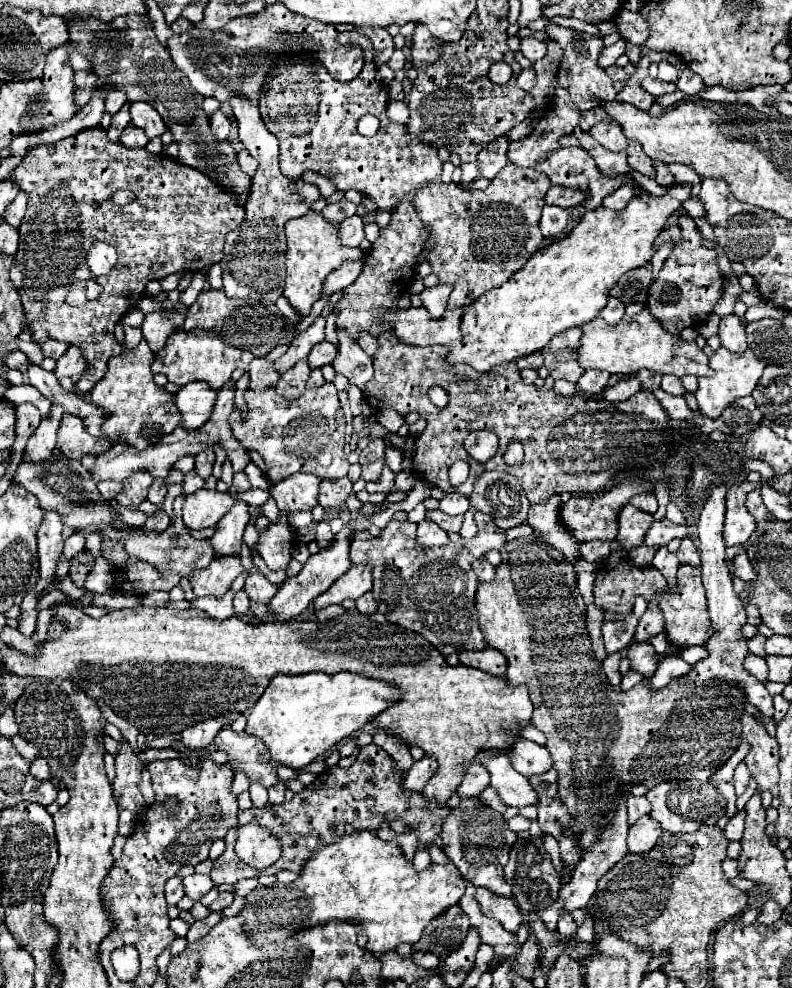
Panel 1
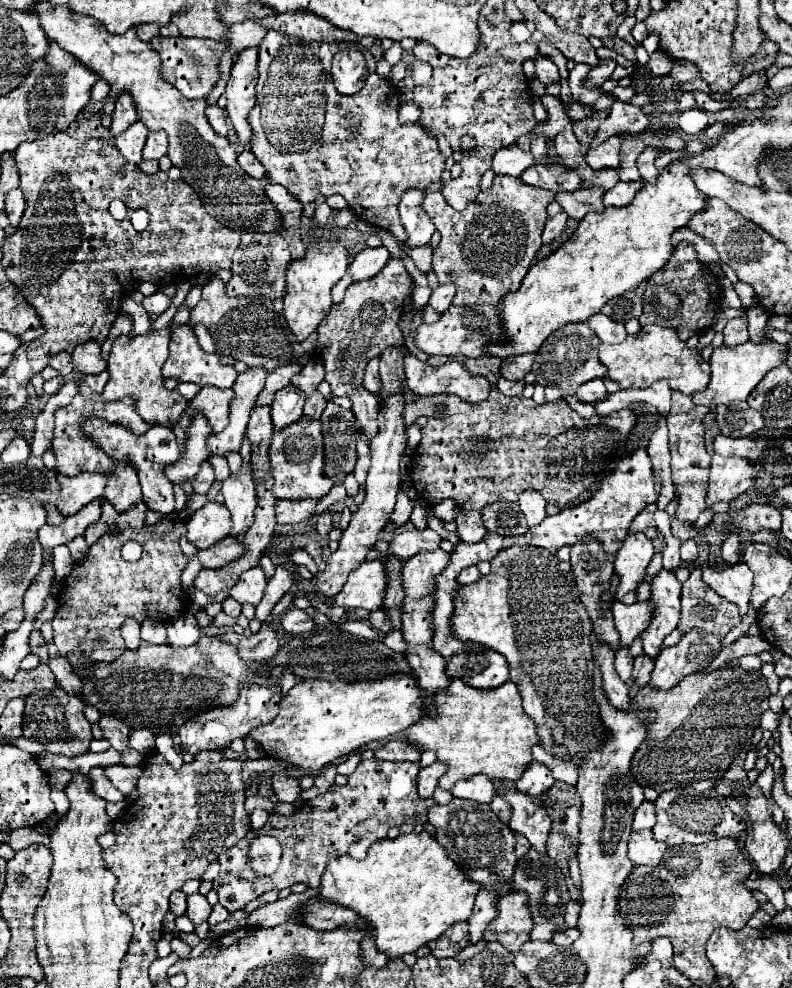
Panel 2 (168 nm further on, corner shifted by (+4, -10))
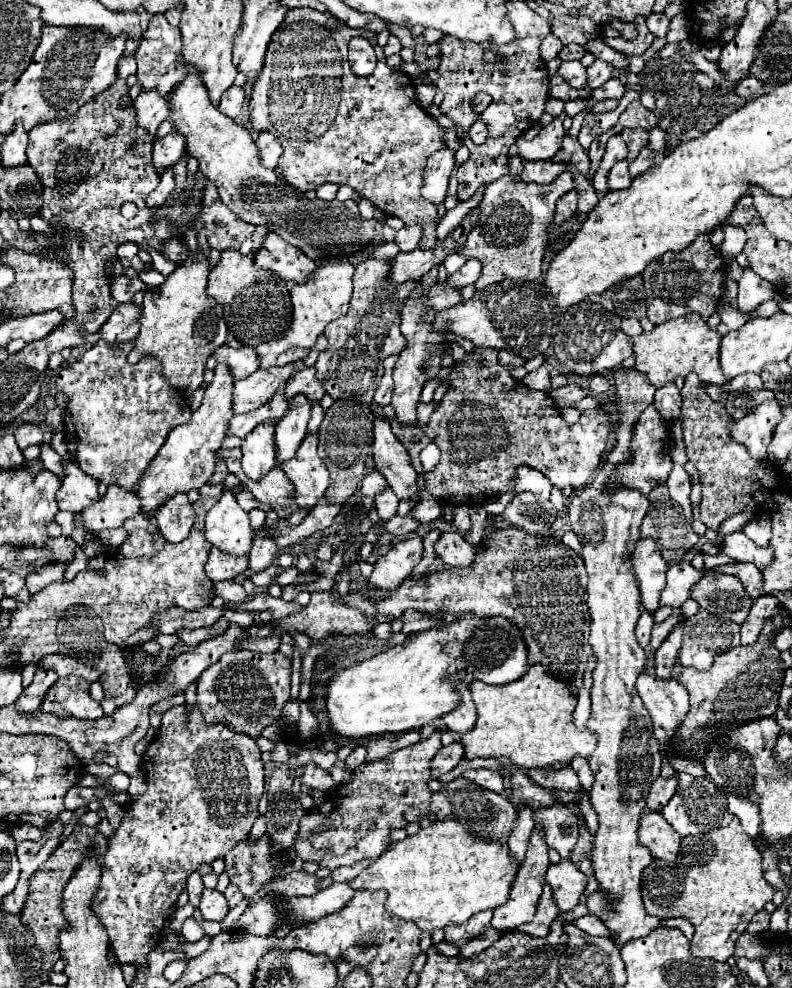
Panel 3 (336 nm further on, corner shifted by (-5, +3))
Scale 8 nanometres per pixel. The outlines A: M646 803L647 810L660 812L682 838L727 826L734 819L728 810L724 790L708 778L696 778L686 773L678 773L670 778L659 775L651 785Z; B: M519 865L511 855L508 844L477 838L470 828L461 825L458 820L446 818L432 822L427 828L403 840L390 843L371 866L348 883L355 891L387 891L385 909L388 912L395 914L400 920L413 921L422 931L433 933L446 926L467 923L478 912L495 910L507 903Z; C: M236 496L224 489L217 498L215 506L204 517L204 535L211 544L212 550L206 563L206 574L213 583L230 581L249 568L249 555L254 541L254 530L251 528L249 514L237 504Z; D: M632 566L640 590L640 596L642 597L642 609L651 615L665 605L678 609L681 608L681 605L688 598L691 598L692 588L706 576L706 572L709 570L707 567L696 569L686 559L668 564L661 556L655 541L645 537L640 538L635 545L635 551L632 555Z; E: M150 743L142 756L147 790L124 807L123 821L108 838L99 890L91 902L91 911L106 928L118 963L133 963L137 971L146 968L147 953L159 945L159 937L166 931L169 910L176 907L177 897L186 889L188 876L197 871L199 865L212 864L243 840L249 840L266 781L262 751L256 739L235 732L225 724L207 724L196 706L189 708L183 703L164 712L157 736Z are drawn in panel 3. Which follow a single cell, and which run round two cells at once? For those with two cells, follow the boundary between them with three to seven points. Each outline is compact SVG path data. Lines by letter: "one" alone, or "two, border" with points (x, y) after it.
A: two, border (677, 774), (676, 790), (662, 807), (661, 812)
B: one
C: two, border (213, 547), (215, 546), (220, 551), (232, 555), (248, 557)
D: two, border (669, 564), (665, 574), (667, 582), (659, 594), (660, 607)
E: one

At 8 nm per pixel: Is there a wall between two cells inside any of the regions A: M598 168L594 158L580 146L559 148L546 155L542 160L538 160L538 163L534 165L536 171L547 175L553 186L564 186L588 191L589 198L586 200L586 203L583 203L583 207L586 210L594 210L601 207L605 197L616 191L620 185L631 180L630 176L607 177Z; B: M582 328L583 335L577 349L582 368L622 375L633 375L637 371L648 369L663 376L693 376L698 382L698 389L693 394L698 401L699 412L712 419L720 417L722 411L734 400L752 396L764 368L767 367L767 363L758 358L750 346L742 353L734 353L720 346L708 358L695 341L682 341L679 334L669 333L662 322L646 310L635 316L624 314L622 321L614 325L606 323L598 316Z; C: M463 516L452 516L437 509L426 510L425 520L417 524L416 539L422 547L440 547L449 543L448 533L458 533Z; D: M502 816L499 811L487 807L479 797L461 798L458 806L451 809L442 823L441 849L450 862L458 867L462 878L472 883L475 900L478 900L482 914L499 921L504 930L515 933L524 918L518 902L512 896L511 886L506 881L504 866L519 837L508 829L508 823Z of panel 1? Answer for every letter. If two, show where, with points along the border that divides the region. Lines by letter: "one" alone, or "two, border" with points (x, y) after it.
A: one
B: two, border (709, 358), (708, 365), (712, 373), (697, 378)
C: two, border (425, 520), (428, 519), (435, 522), (447, 533)
D: two, border (475, 888), (481, 886), (503, 896), (512, 897)

